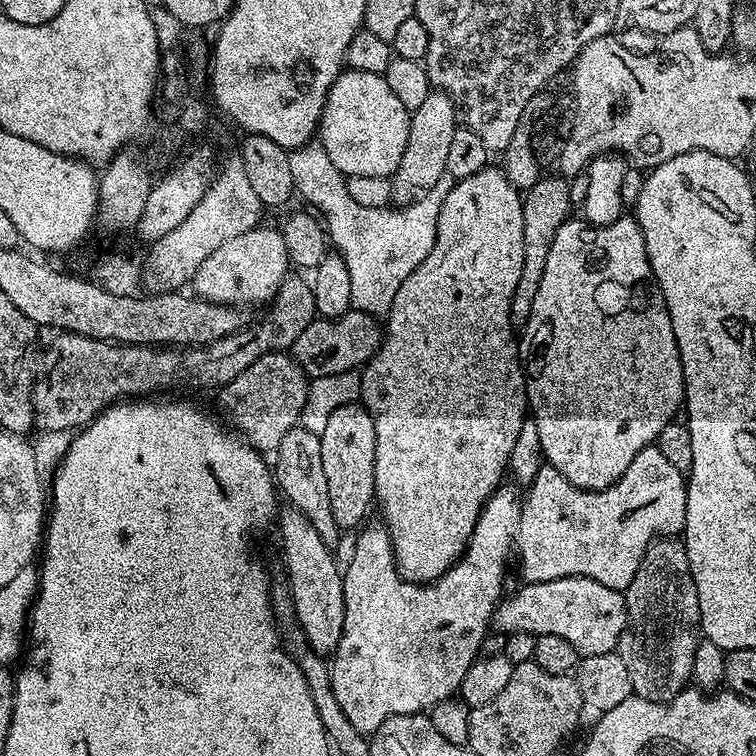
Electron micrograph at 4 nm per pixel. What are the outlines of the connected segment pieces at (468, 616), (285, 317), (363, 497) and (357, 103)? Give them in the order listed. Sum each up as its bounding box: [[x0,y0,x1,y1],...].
[[330,446,688,734],[32,274,316,432],[318,402,374,530],[318,70,409,178]]

